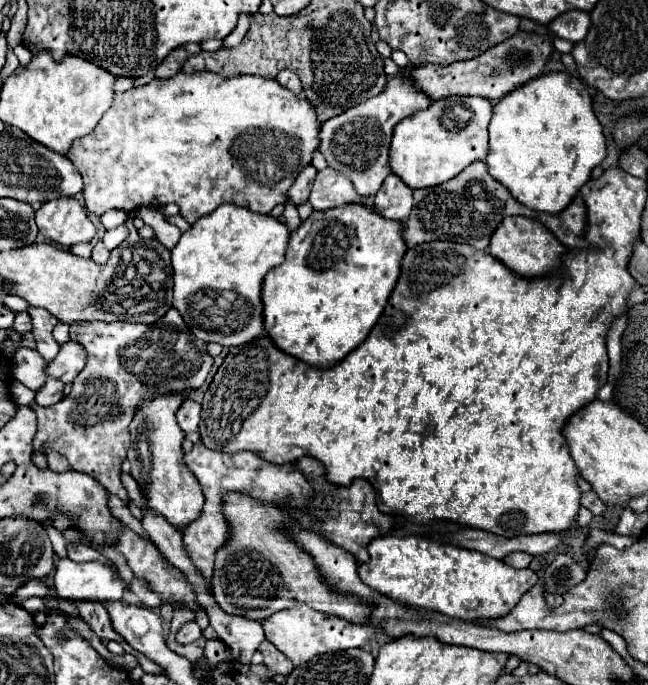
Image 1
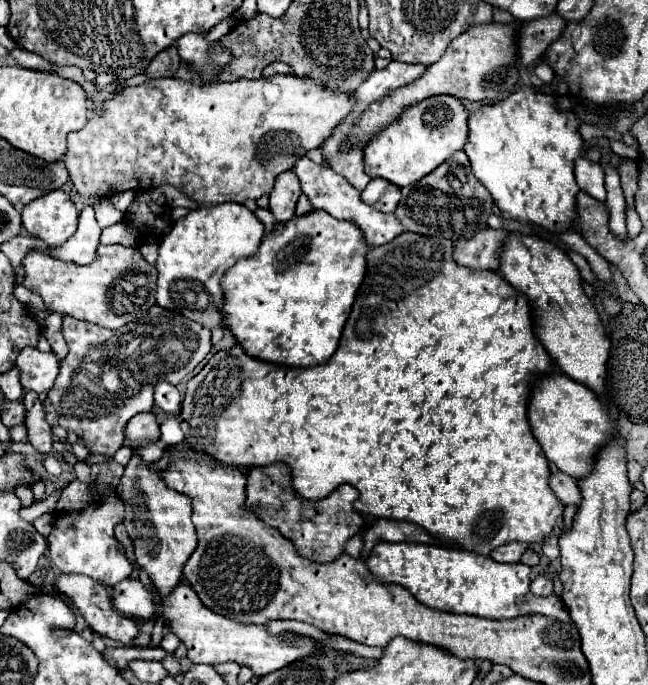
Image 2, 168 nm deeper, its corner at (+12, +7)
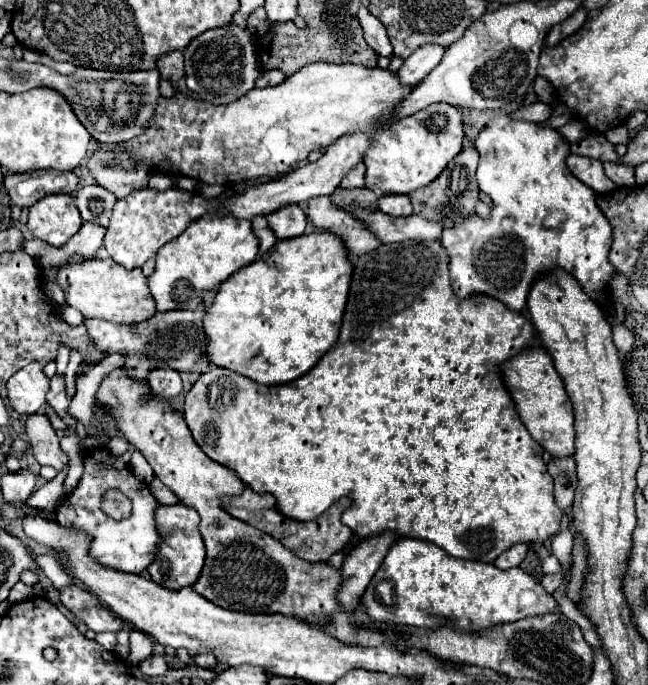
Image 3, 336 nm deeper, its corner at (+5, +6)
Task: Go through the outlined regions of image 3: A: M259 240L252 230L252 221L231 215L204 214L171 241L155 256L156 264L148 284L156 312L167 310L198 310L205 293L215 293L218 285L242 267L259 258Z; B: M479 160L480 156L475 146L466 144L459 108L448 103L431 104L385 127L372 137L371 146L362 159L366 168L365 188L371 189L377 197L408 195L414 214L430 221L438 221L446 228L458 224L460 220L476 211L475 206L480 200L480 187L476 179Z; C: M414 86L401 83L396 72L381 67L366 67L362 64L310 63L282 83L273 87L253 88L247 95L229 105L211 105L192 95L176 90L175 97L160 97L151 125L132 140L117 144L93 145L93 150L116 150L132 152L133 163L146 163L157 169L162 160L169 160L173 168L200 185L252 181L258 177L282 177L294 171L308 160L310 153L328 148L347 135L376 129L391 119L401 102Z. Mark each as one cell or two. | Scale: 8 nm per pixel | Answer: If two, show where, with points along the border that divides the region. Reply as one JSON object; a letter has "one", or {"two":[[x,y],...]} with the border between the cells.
{"A":"one","B":{"two":[[466,144],[429,184],[407,194]]},"C":"one"}

